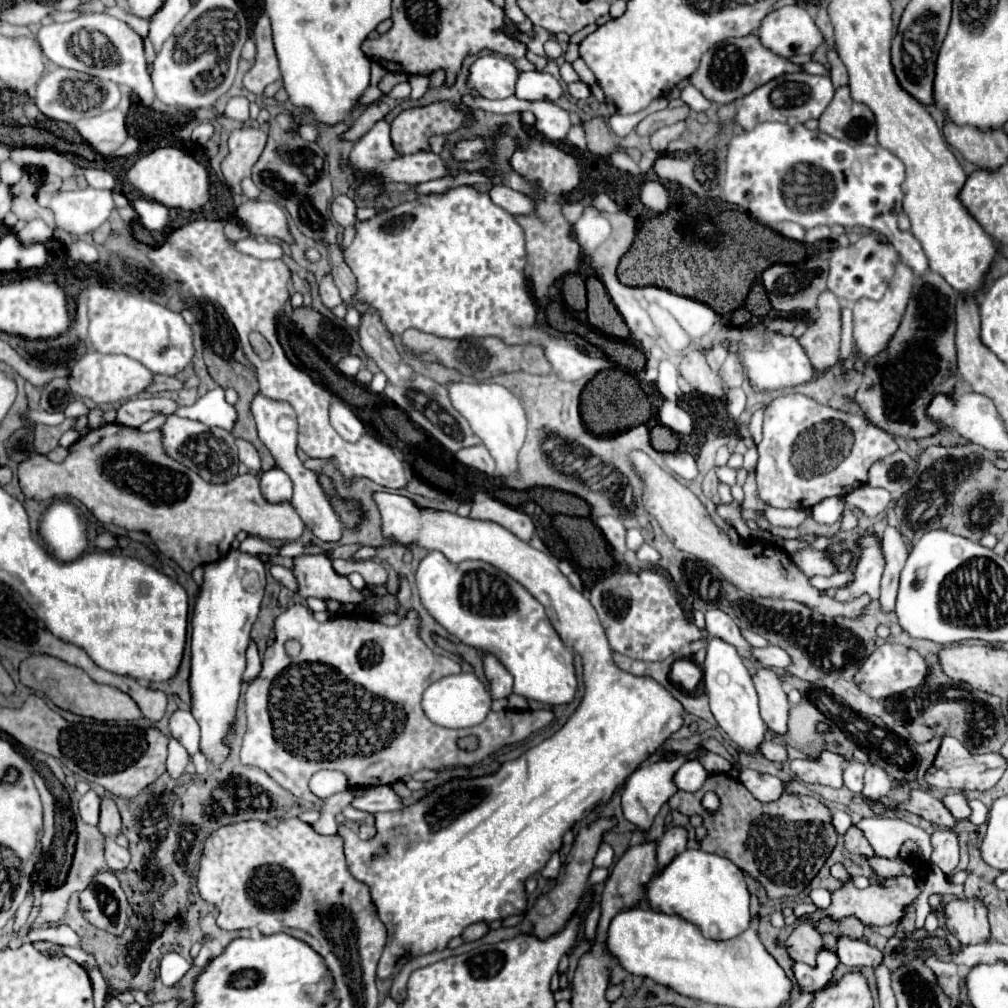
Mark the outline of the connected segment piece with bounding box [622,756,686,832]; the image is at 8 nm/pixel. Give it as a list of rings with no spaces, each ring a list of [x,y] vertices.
[[[680,756],[676,760],[658,760],[658,762],[652,762],[648,764],[646,768],[638,768],[628,780],[626,780],[626,786],[624,786],[624,792],[622,792],[622,812],[624,812],[624,818],[630,820],[632,824],[636,824],[642,832],[648,832],[658,810],[662,808],[662,804],[668,802],[668,798],[678,790],[676,784],[672,782],[672,776],[674,772],[682,766],[686,758]]]

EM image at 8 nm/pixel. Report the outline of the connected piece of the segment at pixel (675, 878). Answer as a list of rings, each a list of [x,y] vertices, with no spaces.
[[[684,850],[648,884],[648,900],[654,912],[674,914],[698,926],[710,940],[730,940],[750,926],[750,894],[744,872],[730,860],[702,850]]]

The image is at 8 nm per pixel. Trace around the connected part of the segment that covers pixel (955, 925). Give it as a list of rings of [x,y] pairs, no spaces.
[[[952,900],[944,906],[948,930],[960,944],[982,944],[990,938],[986,908],[976,900]]]

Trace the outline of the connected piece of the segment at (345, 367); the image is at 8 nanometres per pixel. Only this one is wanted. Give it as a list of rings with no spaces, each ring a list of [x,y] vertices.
[[[350,354],[350,356],[346,356],[346,358],[342,358],[342,360],[338,362],[338,370],[340,370],[342,374],[346,374],[346,376],[356,376],[362,366],[364,366],[362,360],[360,360],[358,356],[354,356],[354,354]]]

